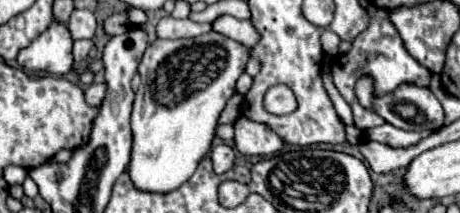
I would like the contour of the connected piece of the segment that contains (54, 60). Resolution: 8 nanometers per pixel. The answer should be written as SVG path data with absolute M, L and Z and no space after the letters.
M55 21L33 43L19 51L17 63L23 71L43 71L51 75L65 75L73 67L71 55L73 39L67 23Z

